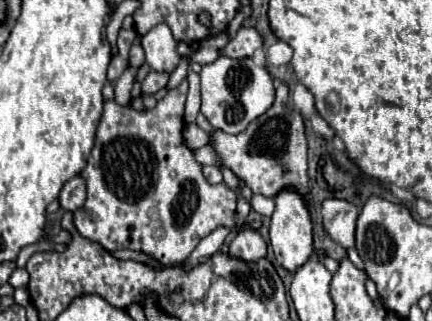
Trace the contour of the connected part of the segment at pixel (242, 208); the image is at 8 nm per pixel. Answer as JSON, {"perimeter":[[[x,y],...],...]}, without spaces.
{"perimeter":[[[239,197],[239,201],[237,201],[237,227],[243,227],[245,225],[249,211],[251,211],[249,201],[245,201],[245,199]]]}

